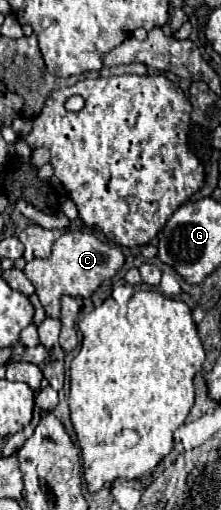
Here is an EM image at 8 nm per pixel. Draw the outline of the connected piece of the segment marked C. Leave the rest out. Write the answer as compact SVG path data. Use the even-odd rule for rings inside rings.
M65 231L55 243L53 243L53 253L49 259L33 259L27 263L25 267L25 275L27 279L35 285L35 293L41 301L41 305L45 307L47 317L59 319L59 299L63 295L71 295L71 297L91 297L93 291L105 281L111 279L119 269L123 267L123 253L119 249L119 245L113 243L105 243L99 241L93 233L85 233L85 231Z

